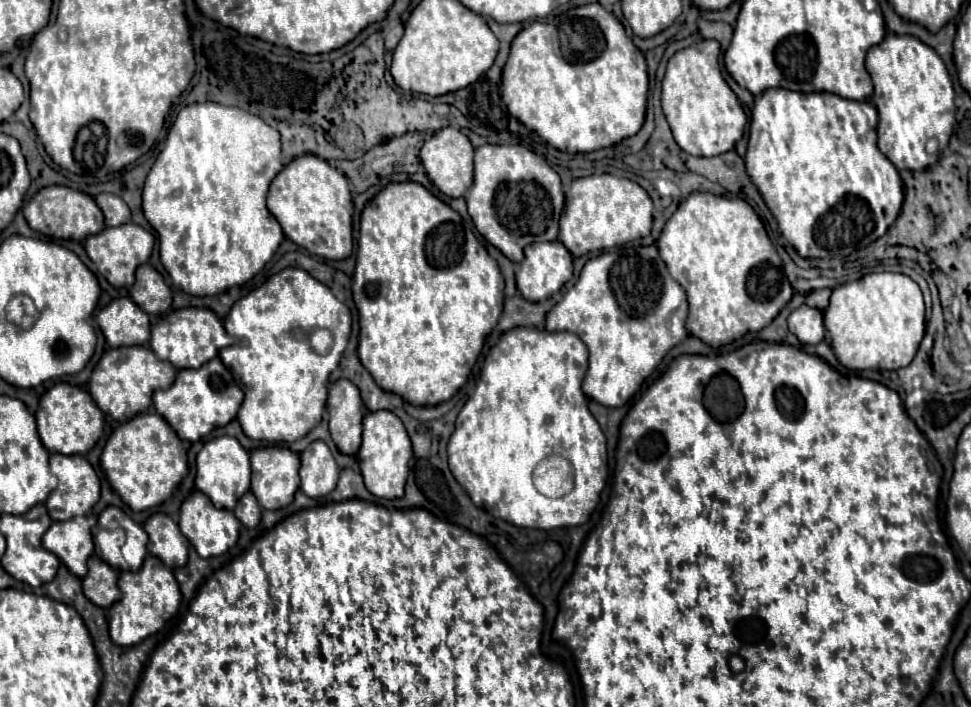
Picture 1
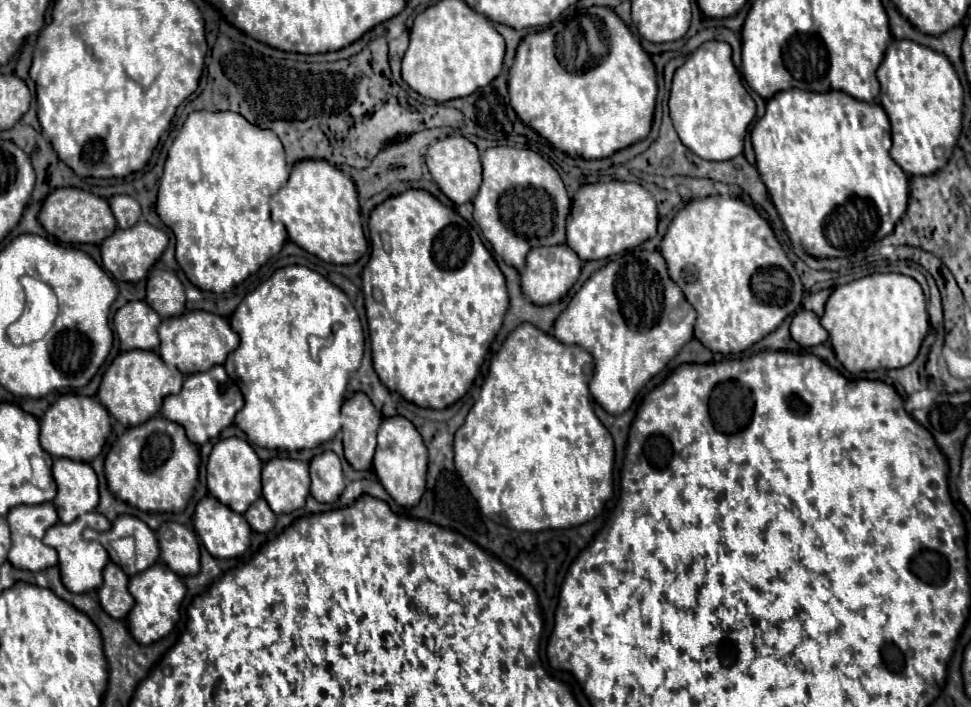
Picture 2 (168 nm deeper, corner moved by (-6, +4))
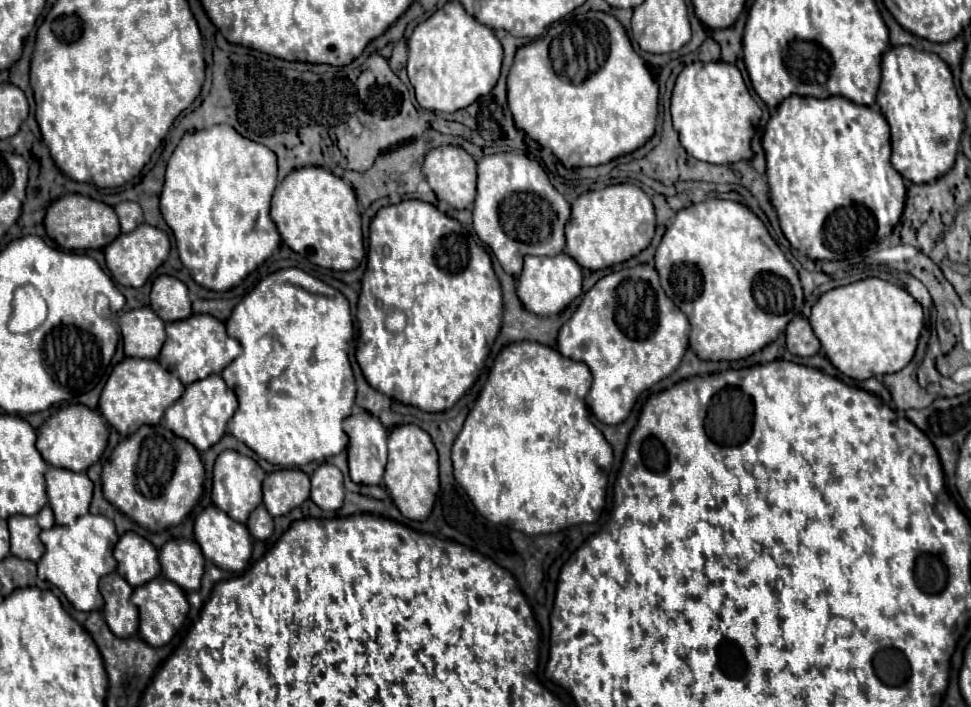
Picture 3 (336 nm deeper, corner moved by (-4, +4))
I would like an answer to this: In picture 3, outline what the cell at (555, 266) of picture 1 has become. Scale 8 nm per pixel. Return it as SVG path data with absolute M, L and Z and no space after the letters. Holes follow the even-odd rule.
M568 253L554 257L524 257L524 271L518 277L518 297L536 315L558 315L582 293L582 267Z

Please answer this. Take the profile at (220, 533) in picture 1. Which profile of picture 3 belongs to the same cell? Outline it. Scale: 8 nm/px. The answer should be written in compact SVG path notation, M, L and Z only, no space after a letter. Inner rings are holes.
M208 505L194 519L194 537L196 537L196 543L200 545L204 557L210 559L216 567L220 567L224 571L232 571L232 573L242 573L250 565L250 555L252 555L250 531L246 529L244 523L234 521L216 505Z

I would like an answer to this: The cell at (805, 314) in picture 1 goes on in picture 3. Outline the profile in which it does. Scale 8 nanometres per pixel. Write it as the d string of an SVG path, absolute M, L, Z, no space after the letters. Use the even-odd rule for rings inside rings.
M794 317L794 321L790 321L790 325L786 327L786 347L800 357L808 357L820 351L820 341L818 337L814 337L814 331L808 323L808 319L804 317Z

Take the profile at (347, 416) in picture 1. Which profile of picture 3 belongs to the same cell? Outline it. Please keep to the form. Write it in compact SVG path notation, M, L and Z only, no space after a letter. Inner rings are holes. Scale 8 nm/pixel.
M368 411L354 413L344 421L348 435L348 467L356 483L378 485L386 463L388 429Z

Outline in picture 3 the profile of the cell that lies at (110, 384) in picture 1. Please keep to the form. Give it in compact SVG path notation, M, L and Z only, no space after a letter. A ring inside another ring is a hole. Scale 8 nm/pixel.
M126 357L112 369L102 389L98 411L120 435L130 435L140 425L156 425L162 419L166 407L178 401L182 393L184 393L182 381L178 381L178 377L164 369L156 359Z

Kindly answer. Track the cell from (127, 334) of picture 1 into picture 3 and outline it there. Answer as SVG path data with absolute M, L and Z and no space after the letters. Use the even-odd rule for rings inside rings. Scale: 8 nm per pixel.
M150 307L130 309L122 313L120 333L126 357L156 359L166 339L164 321Z

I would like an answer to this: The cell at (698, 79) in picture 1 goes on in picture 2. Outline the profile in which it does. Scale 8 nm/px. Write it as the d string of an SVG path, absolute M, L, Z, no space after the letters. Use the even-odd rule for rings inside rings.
M724 41L700 45L682 67L676 69L670 91L670 117L680 141L698 157L708 161L728 161L744 151L748 125L756 115L756 103L742 85L732 63L732 49Z

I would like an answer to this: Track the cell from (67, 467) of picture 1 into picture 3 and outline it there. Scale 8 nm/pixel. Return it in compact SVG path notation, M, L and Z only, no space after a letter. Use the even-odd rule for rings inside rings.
M50 467L46 473L48 503L58 525L72 525L88 513L92 501L92 481L88 475L60 467Z

